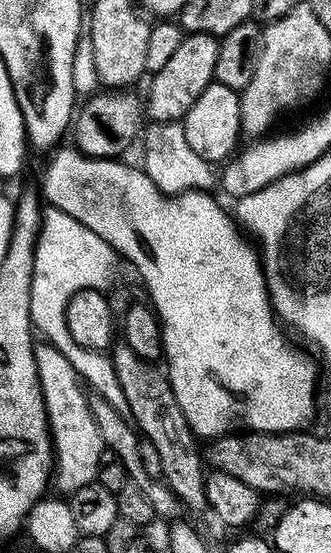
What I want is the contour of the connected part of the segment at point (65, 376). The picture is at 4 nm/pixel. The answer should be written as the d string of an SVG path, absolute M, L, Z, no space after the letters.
M47 342L41 345L36 348L36 369L40 372L40 388L44 391L44 408L48 412L50 443L54 449L54 484L56 480L64 494L71 494L96 480L100 469L100 453L106 447L91 414L89 397L84 396L85 389L80 377L59 350Z

